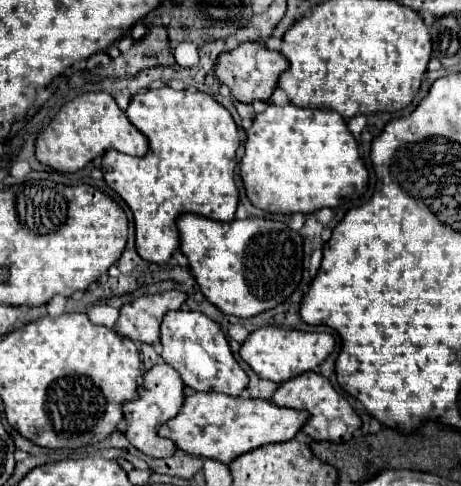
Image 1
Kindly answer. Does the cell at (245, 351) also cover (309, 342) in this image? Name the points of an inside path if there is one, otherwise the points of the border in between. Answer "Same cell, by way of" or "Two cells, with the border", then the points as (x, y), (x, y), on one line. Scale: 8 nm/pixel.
Same cell, by way of (258, 345), (285, 353)

